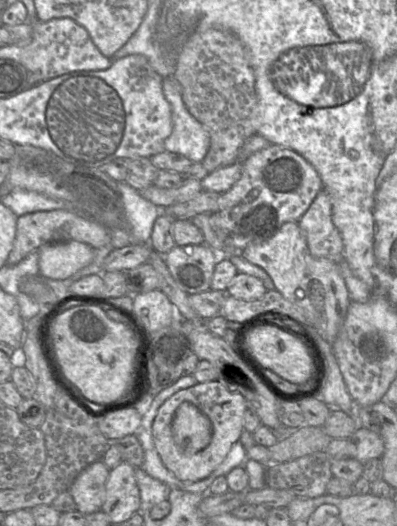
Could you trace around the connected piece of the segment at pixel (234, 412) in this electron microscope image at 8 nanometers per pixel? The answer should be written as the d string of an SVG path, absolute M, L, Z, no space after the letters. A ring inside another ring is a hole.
M218 379L197 383L179 390L169 397L158 409L152 424L155 447L164 465L180 480L199 481L207 478L226 458L231 447L239 440L244 430L243 417L248 408L246 399L238 392L229 390ZM192 402L211 421L212 439L203 450L194 454L185 454L176 445L172 434L172 421L179 405Z

